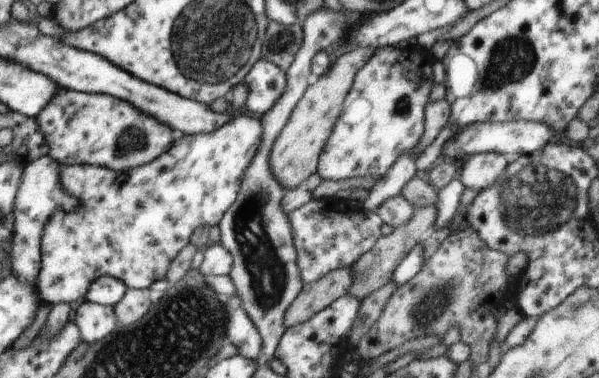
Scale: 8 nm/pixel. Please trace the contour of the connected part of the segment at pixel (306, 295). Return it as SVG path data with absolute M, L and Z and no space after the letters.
M342 267L326 273L318 281L305 283L298 297L284 313L284 328L308 321L312 315L334 303L340 296L346 295L352 281L352 267Z

